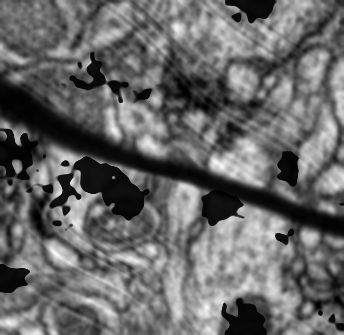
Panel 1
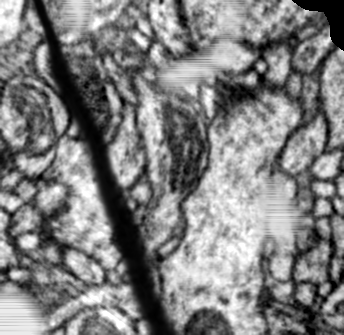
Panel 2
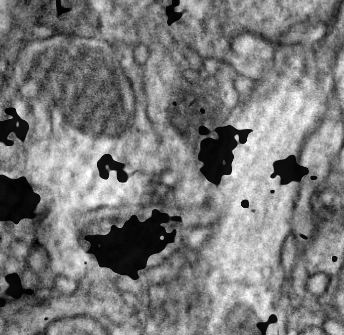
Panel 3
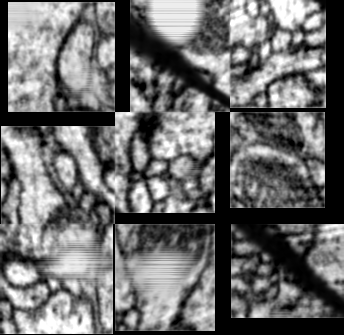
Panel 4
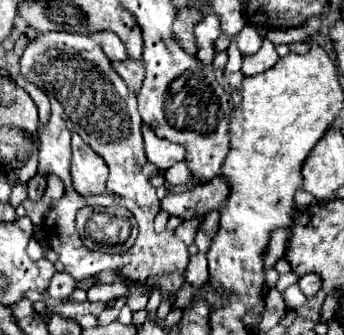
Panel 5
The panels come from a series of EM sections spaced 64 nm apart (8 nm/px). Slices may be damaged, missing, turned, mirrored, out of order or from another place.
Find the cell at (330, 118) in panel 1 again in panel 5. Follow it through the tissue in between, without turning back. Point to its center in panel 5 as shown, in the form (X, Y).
(326, 171)

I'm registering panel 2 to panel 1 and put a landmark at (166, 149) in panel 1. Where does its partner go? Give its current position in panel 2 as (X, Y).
(168, 125)

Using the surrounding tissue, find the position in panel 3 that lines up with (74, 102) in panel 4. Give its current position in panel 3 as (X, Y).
(317, 199)

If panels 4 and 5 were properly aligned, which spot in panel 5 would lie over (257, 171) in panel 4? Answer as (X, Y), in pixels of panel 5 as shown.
(46, 59)

